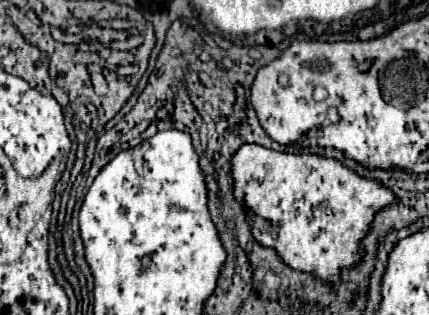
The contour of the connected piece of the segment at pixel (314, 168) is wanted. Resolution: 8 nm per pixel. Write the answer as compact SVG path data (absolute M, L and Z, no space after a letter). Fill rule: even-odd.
M243 144L229 160L233 178L233 196L243 200L245 212L255 214L251 236L263 248L273 248L283 264L293 270L309 272L325 284L341 280L341 272L361 262L361 240L369 234L375 214L399 202L399 198L377 180L359 176L335 158L317 154L291 154L269 150L259 144Z

